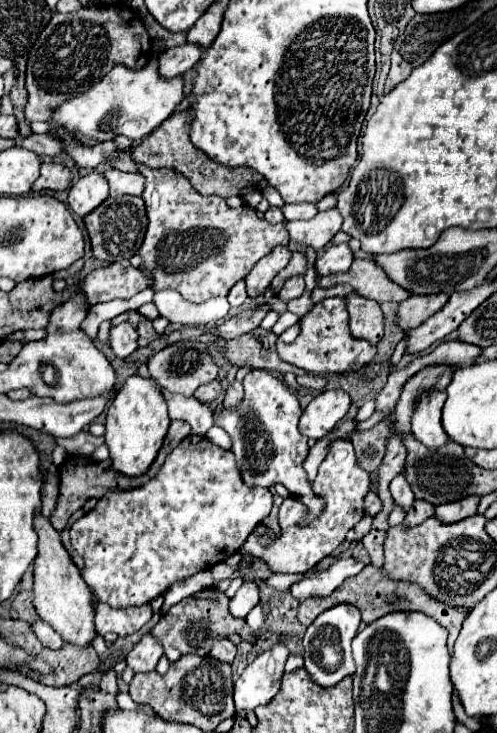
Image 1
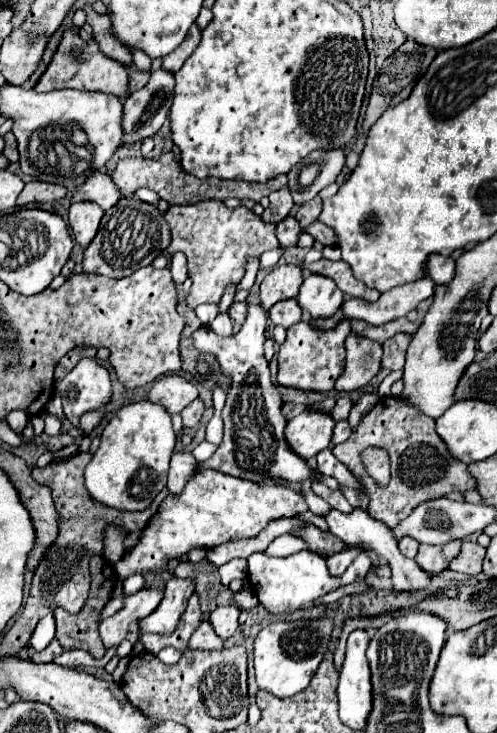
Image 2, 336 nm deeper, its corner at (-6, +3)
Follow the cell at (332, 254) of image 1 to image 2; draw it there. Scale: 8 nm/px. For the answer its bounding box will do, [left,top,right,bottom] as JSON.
[298,274,344,318]

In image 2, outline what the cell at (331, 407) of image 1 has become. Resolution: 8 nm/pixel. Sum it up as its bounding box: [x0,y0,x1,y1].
[286,410,336,460]

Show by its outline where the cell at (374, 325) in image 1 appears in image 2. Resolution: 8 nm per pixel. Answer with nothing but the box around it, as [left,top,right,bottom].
[334,332,382,392]

